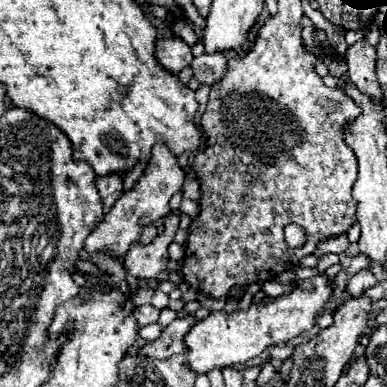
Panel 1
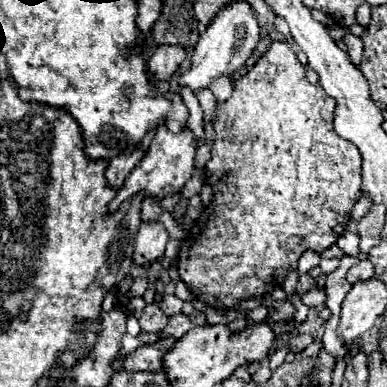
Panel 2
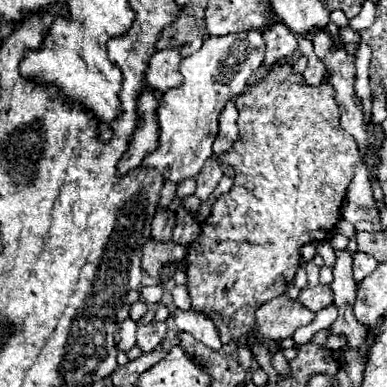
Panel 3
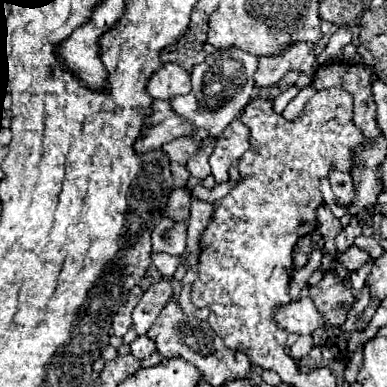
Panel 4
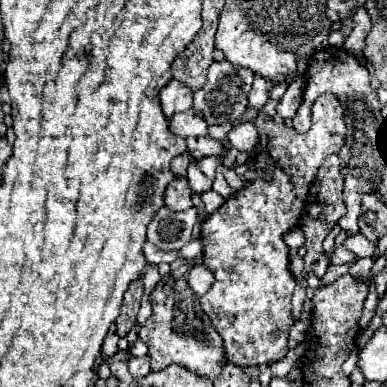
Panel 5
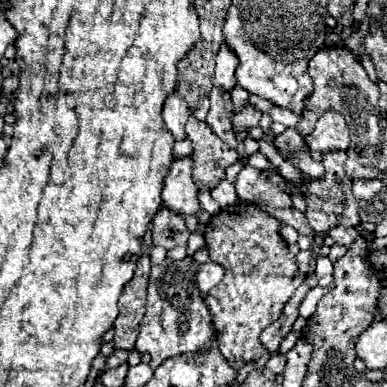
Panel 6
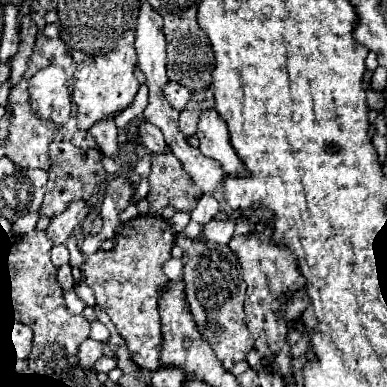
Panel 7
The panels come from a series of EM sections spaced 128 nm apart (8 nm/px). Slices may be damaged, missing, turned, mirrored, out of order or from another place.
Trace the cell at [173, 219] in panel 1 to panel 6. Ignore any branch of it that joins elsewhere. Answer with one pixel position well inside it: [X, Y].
[179, 191]

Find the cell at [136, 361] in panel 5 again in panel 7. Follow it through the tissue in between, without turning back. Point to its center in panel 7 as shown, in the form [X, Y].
[248, 381]

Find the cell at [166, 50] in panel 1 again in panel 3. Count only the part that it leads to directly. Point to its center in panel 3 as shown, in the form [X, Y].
[164, 73]

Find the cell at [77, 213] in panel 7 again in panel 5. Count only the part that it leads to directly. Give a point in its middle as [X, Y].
[362, 248]

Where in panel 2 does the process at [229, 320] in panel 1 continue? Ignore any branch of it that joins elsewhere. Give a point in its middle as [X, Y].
[209, 355]

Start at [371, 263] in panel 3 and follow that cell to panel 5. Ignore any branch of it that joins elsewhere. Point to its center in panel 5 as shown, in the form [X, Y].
[339, 256]

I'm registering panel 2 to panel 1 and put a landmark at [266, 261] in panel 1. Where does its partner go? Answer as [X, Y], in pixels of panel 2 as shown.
[269, 265]

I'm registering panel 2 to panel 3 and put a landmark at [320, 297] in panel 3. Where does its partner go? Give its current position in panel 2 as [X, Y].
[318, 296]

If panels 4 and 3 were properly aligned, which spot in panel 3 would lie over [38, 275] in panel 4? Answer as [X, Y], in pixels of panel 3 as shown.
[40, 278]

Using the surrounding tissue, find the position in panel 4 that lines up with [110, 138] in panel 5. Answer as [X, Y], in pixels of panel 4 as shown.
[114, 133]

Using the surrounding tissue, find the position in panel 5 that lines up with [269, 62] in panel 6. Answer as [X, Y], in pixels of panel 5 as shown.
[272, 57]

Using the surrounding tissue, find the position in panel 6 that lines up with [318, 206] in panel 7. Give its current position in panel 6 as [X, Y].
[66, 208]

